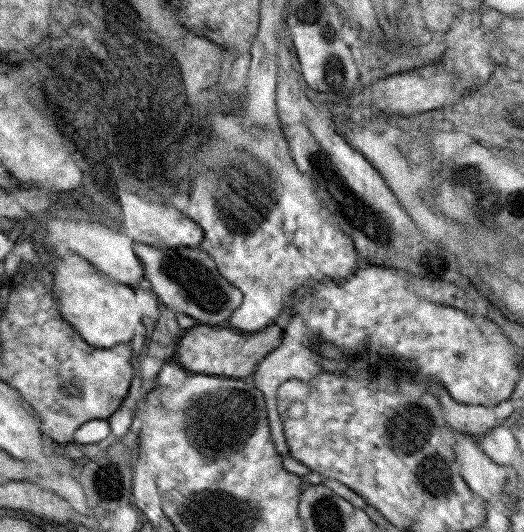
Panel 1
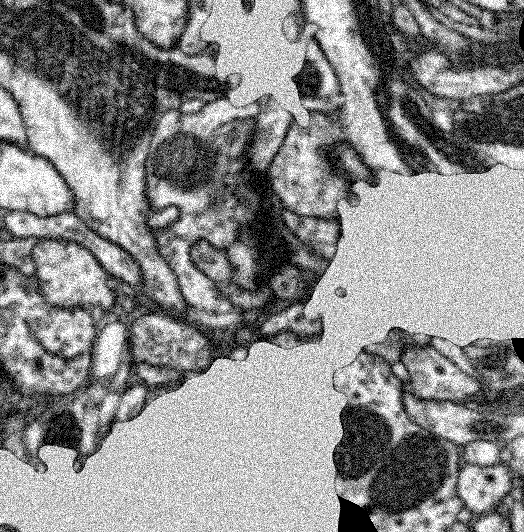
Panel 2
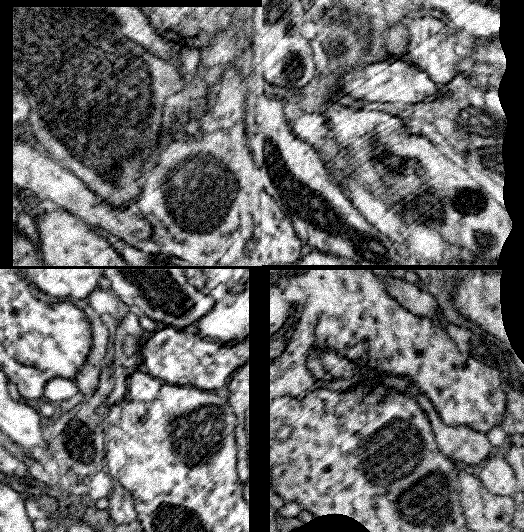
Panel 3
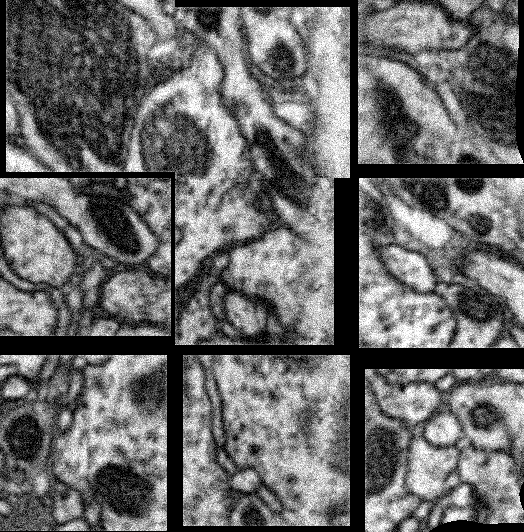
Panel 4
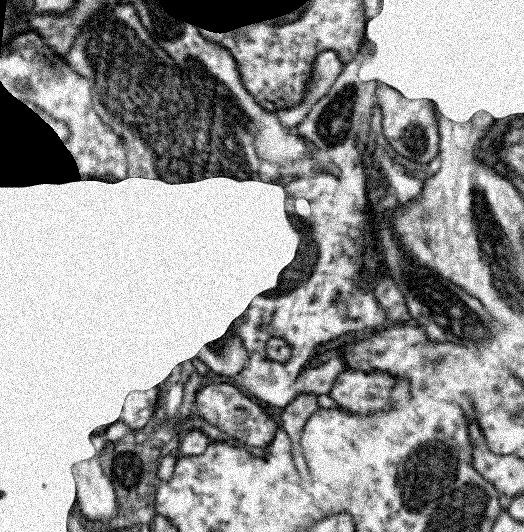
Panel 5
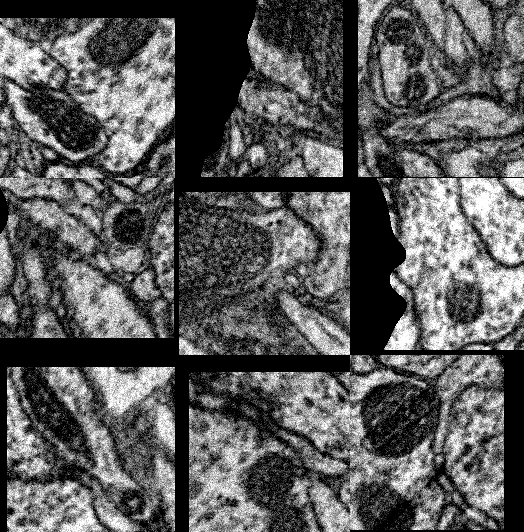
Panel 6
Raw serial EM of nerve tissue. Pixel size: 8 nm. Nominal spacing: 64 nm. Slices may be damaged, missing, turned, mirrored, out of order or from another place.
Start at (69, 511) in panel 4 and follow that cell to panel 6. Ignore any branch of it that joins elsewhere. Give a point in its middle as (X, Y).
(144, 285)

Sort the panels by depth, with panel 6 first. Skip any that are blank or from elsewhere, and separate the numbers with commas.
6, 1, 3, 4, 5, 2

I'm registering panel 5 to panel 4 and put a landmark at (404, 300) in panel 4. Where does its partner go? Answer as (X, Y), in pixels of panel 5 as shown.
(512, 398)

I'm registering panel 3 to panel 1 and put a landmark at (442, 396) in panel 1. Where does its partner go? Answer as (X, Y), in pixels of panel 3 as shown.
(431, 419)

